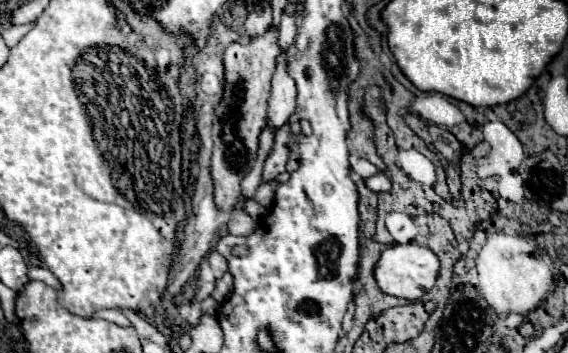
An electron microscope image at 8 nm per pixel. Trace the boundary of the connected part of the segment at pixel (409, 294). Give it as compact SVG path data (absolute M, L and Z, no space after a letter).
M412 242L392 244L380 252L378 262L374 264L374 280L384 294L406 298L406 300L418 300L426 290L434 286L436 276L438 276L438 266L440 266L440 260L428 248L422 248Z

